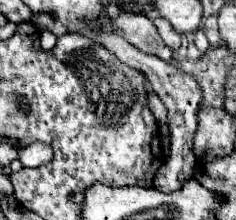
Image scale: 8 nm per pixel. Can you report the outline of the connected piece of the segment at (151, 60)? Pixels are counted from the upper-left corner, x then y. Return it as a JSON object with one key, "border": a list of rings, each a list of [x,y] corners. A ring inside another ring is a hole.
{"border":[[[98,33],[98,35],[94,35],[94,39],[100,41],[112,53],[116,53],[122,63],[142,71],[146,75],[146,79],[150,81],[154,93],[166,105],[166,109],[168,109],[168,127],[170,127],[170,155],[168,155],[168,161],[164,161],[160,165],[160,169],[156,171],[154,187],[158,191],[162,191],[162,193],[178,191],[192,177],[192,169],[196,165],[196,155],[192,155],[192,139],[194,139],[196,127],[198,127],[196,113],[200,113],[200,103],[202,103],[202,89],[200,89],[200,85],[194,81],[192,75],[182,73],[180,69],[176,69],[174,65],[162,61],[160,57],[142,53],[140,49],[132,47],[120,33],[114,33],[114,35],[112,33]]]}

